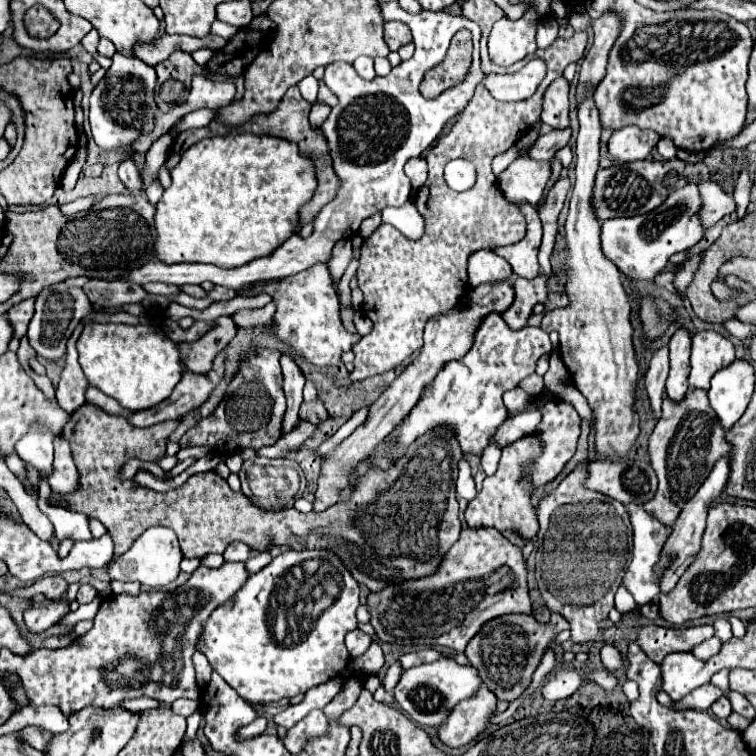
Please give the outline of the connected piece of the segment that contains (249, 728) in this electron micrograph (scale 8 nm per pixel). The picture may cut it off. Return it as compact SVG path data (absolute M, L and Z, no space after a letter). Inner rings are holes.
M259 716L257 722L251 722L251 724L243 726L237 734L239 734L239 738L255 738L255 736L263 734L265 730L267 730L267 718L265 716Z

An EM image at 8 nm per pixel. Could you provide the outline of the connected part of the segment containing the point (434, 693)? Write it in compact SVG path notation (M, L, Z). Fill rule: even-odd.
M441 658L431 664L421 664L415 668L407 668L401 674L401 680L395 688L395 700L399 702L401 710L421 726L441 726L453 706L463 700L469 700L477 694L481 686L481 676L471 664L457 664L453 658Z

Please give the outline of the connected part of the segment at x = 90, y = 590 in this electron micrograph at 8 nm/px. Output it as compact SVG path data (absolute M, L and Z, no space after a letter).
M81 584L79 594L77 594L77 602L79 602L79 604L87 604L87 602L91 602L91 600L97 598L97 596L99 596L97 588L93 588L91 584Z

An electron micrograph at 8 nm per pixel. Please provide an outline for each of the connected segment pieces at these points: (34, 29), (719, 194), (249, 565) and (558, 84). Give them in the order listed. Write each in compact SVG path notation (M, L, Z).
M33 6L29 8L29 12L25 12L25 28L29 32L29 36L33 38L49 38L57 32L57 20L43 8L43 6Z
M703 180L699 182L699 194L701 194L701 206L699 206L699 220L701 226L707 230L715 222L719 222L725 214L735 212L735 200L729 198L715 180Z
M259 552L259 554L253 554L247 562L245 562L245 568L249 574L257 574L261 568L265 568L267 564L271 562L271 554L269 552Z
M563 76L553 80L545 90L541 122L551 128L569 126L569 82Z

